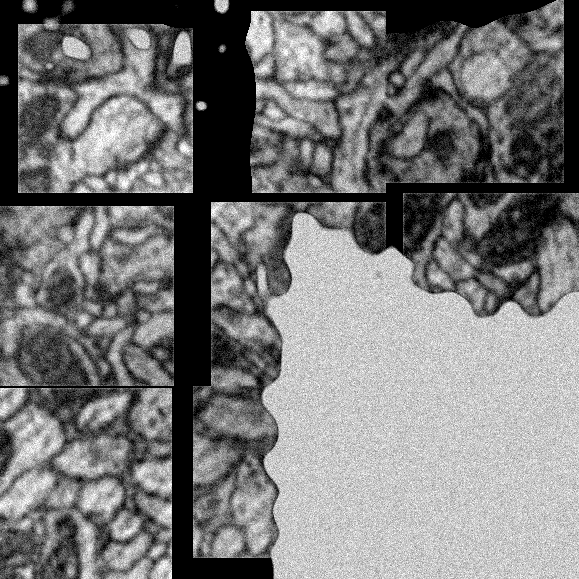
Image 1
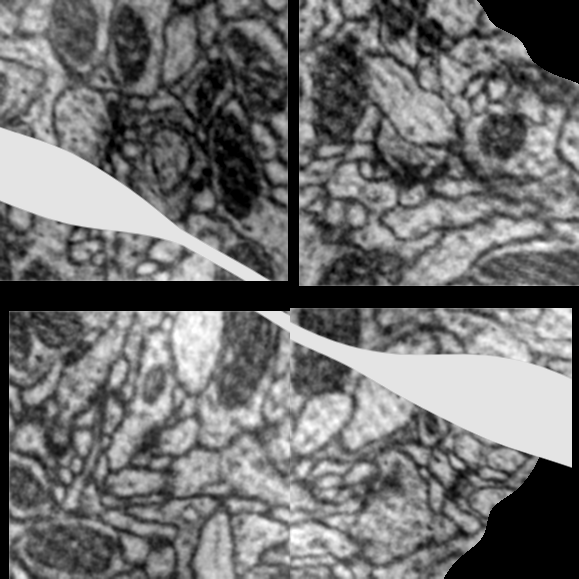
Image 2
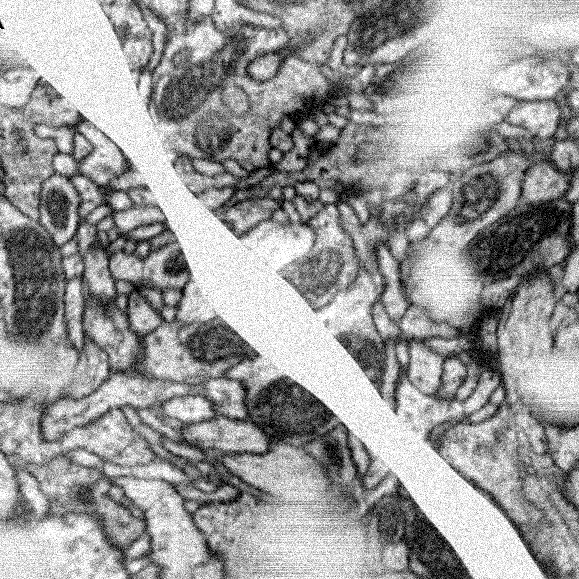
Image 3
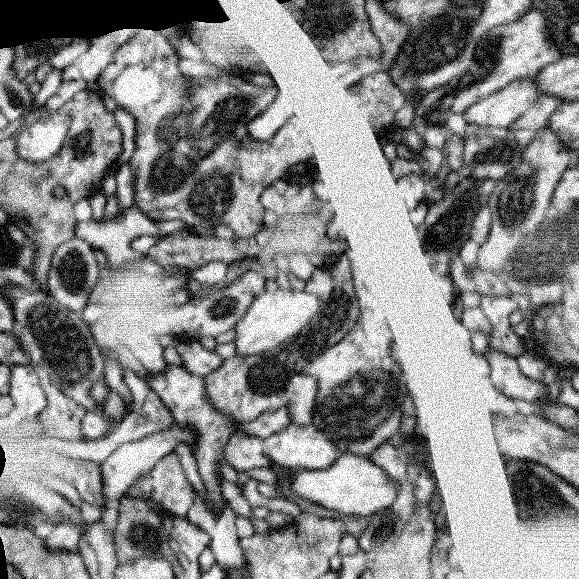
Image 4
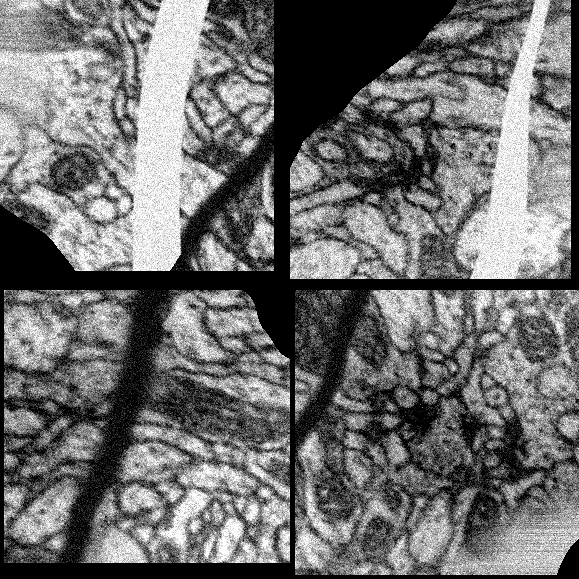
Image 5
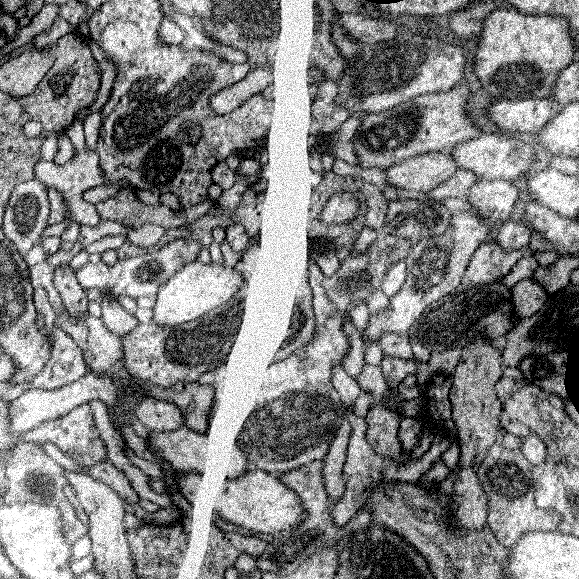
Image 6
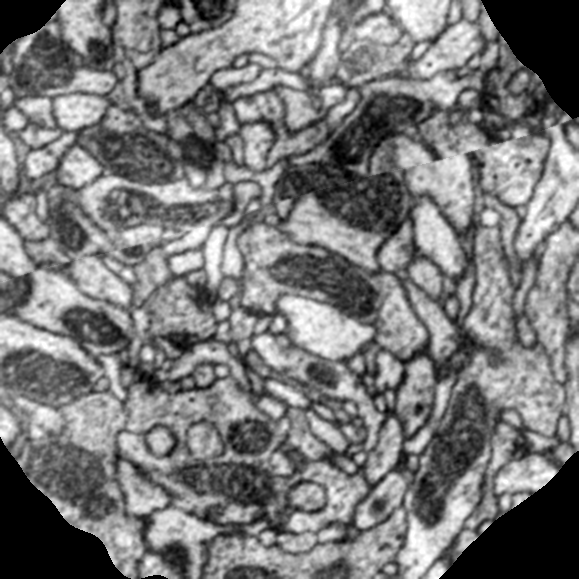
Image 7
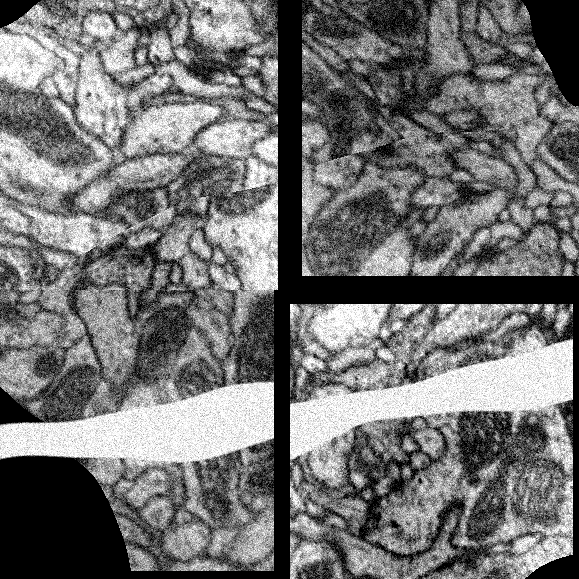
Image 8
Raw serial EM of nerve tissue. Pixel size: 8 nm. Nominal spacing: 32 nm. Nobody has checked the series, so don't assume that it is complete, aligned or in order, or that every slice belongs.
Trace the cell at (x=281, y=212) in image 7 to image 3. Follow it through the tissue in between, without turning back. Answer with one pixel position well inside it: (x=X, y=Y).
(x=388, y=330)

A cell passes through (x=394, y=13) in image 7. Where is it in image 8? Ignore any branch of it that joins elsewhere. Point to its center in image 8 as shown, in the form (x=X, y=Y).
(x=1, y=59)

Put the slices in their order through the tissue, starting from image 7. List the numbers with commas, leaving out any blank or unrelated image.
7, 5, 3, 6, 4, 2, 1, 8

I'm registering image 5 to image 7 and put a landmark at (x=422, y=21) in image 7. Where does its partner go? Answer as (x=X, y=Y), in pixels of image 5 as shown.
(x=344, y=258)

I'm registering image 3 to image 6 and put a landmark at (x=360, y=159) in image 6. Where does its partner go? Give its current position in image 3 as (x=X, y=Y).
(x=383, y=105)

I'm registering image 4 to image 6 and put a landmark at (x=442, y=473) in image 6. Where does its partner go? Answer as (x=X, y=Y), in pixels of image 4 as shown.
(x=573, y=400)

